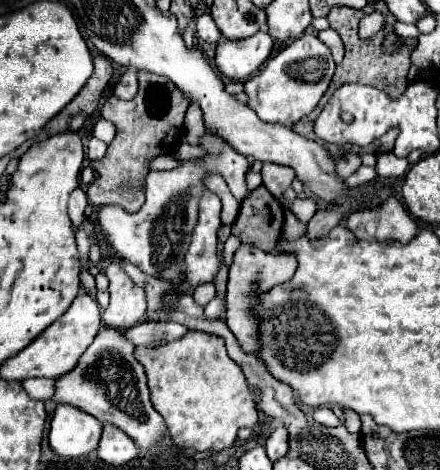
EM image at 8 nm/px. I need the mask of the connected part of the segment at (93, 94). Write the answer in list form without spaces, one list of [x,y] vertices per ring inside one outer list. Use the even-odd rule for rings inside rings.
[[[103,55],[95,57],[93,61],[95,61],[95,71],[93,71],[91,79],[79,91],[79,95],[45,127],[45,139],[49,135],[57,135],[63,131],[77,133],[95,115],[95,111],[99,107],[99,99],[101,99],[103,91],[107,89],[109,79],[113,75],[113,67],[111,67],[111,61]]]

